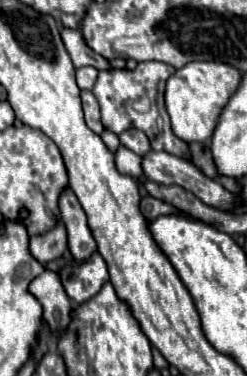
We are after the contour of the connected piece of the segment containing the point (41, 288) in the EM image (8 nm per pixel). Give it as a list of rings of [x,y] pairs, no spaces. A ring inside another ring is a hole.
[[[45,270],[41,276],[37,276],[31,286],[29,286],[31,294],[41,302],[43,306],[43,318],[45,322],[51,326],[53,334],[57,336],[61,330],[67,328],[69,324],[69,312],[71,312],[71,300],[67,298],[59,276],[51,270]],[[55,312],[61,314],[61,322],[55,322]]]

